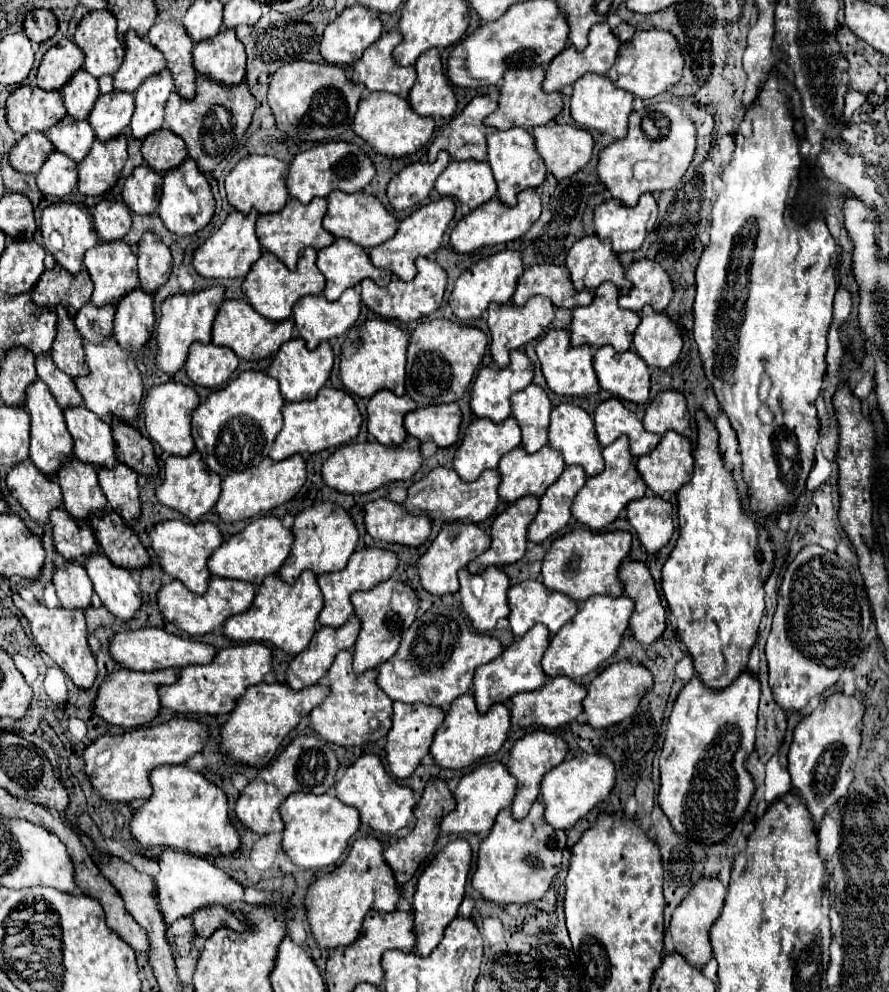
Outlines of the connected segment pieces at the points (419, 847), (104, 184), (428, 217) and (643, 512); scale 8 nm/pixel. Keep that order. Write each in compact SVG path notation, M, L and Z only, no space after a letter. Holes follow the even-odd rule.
M430 779L426 783L426 789L422 793L422 799L420 803L414 807L414 815L418 819L418 825L414 827L414 831L408 835L408 837L402 837L398 839L394 845L390 845L386 851L384 851L384 857L388 861L388 865L392 867L394 875L396 875L396 883L402 887L418 869L418 865L424 861L424 857L432 851L434 843L436 843L436 837L438 837L438 823L440 819L450 813L454 809L454 795L452 791L448 789L448 783L444 779Z
M126 137L110 141L94 141L92 151L78 163L78 195L98 197L112 189L128 159Z
M442 197L434 203L428 203L420 209L416 209L410 217L406 217L400 227L398 227L398 233L388 239L386 243L382 243L380 247L374 247L370 249L370 259L376 267L382 267L382 269L390 269L398 279L402 281L410 281L414 279L416 275L416 257L430 257L442 243L442 237L444 237L444 231L448 229L450 221L454 219L454 211L456 211L456 205L450 197Z
M644 495L626 507L628 521L636 529L642 547L648 553L658 553L674 531L672 523L672 503L658 495ZM666 513L666 517L664 517Z

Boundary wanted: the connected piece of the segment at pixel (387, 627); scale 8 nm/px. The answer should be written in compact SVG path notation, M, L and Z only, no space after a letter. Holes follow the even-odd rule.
M386 579L382 583L378 583L376 587L368 589L368 591L358 591L352 595L352 605L354 605L354 613L356 617L362 621L362 629L358 635L358 641L354 645L354 671L362 673L366 669L374 669L382 663L386 663L396 651L398 651L398 643L402 639L402 633L408 631L408 627L412 625L416 611L418 611L418 599L414 595L414 589L408 587L406 583L398 581L398 579ZM392 593L410 593L414 599L414 609L408 615L400 615L396 611L392 611L390 603L392 603Z

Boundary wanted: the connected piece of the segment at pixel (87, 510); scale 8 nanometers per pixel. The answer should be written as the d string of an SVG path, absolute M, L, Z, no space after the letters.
M72 461L58 473L58 483L62 487L64 509L84 523L94 515L100 517L106 511L106 497L100 491L98 475L92 465L82 461Z

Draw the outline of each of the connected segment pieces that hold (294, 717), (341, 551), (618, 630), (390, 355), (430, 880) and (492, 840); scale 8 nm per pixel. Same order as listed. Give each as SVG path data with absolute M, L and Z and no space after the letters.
M260 683L246 691L242 699L238 699L234 711L230 713L230 719L222 727L222 739L220 747L224 753L228 753L234 761L246 763L246 765L266 765L276 755L282 739L300 723L302 717L310 715L318 703L330 693L328 685L312 685L300 691L294 691L286 683Z
M330 501L312 505L304 509L302 513L298 513L292 533L296 537L292 551L278 573L286 583L294 583L300 577L300 573L306 569L314 571L316 575L330 573L330 571L342 571L358 543L358 529L356 529L354 519L344 507L330 503Z
M594 595L588 601L584 601L578 609L578 615L562 627L556 635L552 635L552 641L544 653L542 667L548 677L566 675L574 681L580 681L584 675L598 669L600 663L604 663L608 657L612 657L622 641L624 631L628 629L628 619L634 613L634 601L626 595L620 597L604 597Z
M378 317L350 329L346 341L342 343L340 355L340 379L344 387L358 397L372 397L380 389L390 389L396 395L404 395L406 347L408 335L398 325Z
M466 839L450 841L436 857L430 861L430 865L422 871L414 895L414 933L416 933L416 953L422 957L430 955L430 951L442 941L444 929L448 923L458 915L458 907L464 899L464 887L466 877L472 863L472 847Z
M536 801L524 819L514 819L512 811L500 811L488 837L482 841L478 851L478 863L472 877L472 885L482 897L494 903L530 903L540 899L552 877L560 871L562 851L566 847L566 831L550 827L544 819L544 803Z

